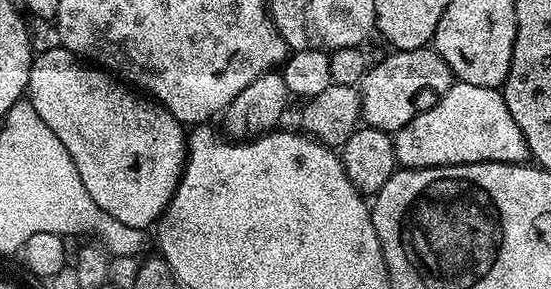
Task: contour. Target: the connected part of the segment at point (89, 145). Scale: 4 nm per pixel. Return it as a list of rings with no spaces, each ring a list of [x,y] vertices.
[[[53,45],[49,51],[41,55],[39,52],[33,58],[26,99],[32,103],[39,117],[46,121],[51,132],[66,145],[86,193],[94,199],[99,209],[125,225],[145,229],[151,228],[159,220],[174,197],[188,158],[185,124],[177,121],[162,104],[129,89],[107,70],[96,65],[85,65],[59,45]]]

